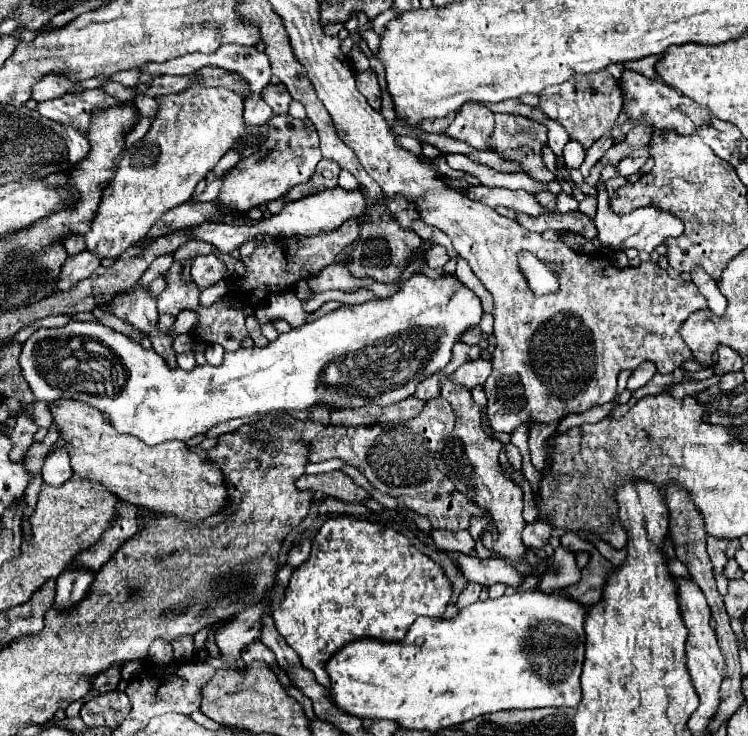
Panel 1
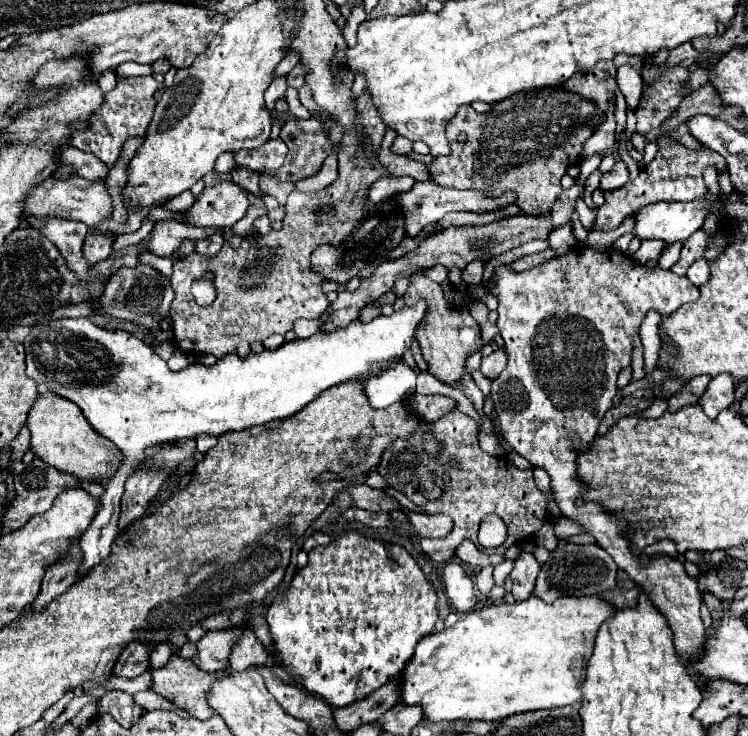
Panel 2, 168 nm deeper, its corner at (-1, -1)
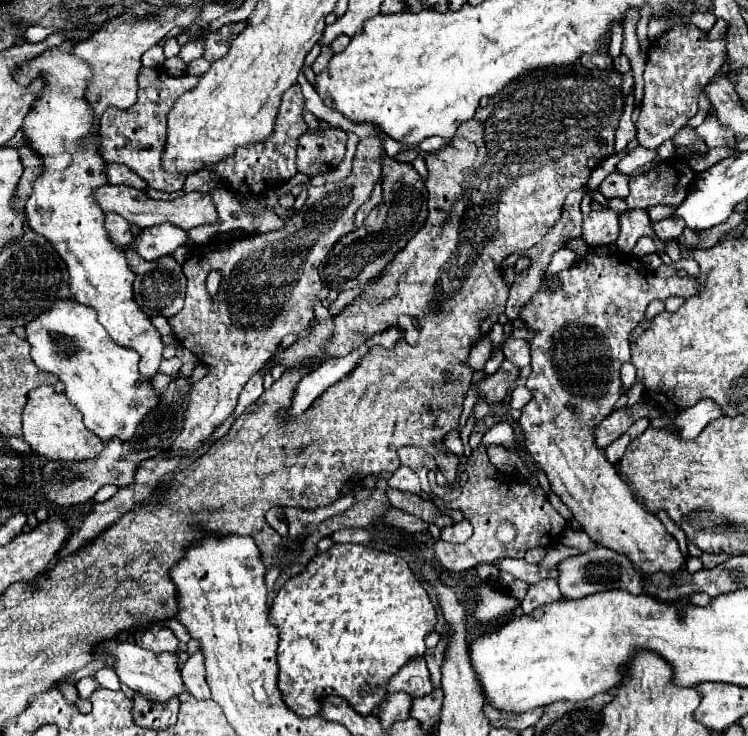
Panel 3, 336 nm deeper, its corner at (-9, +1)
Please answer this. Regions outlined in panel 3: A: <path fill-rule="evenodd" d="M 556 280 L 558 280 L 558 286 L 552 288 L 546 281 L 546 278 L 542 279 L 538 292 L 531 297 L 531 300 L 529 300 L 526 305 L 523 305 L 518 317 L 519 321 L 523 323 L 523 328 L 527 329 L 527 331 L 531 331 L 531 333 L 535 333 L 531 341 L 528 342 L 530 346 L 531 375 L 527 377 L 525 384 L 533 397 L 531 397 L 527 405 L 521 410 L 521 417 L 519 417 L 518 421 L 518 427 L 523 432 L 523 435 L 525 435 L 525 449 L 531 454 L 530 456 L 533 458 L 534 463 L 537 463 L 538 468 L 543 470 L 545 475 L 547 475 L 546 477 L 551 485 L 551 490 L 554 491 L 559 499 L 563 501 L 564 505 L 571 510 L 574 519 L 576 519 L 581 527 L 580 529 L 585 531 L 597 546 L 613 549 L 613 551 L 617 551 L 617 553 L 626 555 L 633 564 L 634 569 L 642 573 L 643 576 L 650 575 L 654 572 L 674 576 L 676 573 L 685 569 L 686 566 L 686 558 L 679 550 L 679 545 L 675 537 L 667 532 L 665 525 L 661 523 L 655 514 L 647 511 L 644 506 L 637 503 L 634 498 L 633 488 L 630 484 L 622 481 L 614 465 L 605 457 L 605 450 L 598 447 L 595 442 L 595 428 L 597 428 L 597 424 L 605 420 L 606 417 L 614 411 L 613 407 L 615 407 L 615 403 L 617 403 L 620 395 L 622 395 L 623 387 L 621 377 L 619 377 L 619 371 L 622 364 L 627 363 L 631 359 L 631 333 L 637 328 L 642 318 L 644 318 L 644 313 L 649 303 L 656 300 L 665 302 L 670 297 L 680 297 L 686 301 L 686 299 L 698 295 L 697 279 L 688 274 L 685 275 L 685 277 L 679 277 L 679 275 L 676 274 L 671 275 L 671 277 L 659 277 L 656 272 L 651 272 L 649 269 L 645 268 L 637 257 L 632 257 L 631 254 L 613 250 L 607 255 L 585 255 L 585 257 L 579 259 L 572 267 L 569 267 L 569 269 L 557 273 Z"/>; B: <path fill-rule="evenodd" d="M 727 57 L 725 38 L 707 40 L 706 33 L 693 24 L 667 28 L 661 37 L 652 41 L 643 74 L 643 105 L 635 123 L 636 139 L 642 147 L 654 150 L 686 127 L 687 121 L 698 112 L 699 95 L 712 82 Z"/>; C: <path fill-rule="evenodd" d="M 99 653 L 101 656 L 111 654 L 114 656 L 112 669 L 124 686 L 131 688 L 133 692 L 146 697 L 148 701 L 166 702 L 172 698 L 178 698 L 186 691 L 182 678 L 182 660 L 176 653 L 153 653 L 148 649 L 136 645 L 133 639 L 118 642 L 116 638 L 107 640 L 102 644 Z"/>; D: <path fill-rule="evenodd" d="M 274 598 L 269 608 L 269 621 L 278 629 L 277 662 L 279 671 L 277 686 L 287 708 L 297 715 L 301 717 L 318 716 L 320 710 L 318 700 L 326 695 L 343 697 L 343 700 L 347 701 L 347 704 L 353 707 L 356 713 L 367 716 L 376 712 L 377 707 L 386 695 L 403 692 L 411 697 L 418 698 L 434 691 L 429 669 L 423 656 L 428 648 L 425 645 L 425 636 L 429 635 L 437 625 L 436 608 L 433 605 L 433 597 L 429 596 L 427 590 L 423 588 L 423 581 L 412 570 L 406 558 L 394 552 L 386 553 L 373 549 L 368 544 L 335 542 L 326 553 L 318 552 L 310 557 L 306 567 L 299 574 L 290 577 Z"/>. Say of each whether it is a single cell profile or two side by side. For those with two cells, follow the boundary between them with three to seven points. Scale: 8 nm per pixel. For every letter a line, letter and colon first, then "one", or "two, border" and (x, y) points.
A: one
B: one
C: one
D: two, border (422, 658), (409, 660), (387, 682), (386, 694)

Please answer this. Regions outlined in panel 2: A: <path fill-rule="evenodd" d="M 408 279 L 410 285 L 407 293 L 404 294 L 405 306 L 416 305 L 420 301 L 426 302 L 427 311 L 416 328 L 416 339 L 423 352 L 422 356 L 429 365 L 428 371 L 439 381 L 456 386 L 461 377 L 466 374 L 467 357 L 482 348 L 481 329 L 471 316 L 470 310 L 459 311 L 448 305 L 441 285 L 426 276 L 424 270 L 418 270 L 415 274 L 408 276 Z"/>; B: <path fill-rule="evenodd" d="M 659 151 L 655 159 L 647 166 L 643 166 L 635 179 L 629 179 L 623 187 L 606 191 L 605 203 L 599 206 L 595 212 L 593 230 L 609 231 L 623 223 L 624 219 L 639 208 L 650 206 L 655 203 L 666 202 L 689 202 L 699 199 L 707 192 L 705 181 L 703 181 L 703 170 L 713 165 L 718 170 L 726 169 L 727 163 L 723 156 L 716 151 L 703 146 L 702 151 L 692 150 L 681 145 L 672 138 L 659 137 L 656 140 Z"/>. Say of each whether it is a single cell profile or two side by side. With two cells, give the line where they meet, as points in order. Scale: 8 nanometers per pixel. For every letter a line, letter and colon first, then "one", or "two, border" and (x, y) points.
A: one
B: one

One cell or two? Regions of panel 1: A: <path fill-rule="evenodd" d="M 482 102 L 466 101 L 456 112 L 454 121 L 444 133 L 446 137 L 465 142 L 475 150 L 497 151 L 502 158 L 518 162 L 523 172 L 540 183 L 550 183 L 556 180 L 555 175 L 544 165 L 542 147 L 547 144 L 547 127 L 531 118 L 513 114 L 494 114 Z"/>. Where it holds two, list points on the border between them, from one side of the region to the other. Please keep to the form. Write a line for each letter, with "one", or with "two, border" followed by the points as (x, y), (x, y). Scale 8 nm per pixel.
A: two, border (495, 114), (493, 131), (491, 133), (492, 147), (495, 150)

